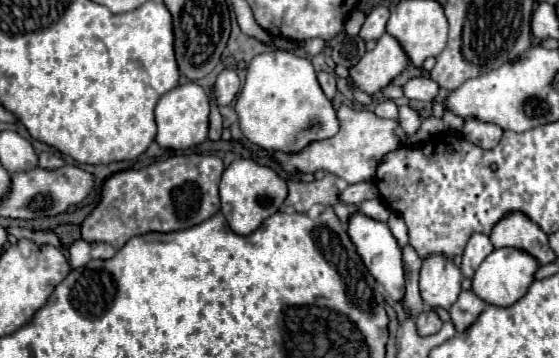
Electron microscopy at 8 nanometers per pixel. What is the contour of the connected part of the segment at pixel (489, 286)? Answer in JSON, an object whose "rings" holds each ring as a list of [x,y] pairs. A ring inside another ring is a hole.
{"rings":[[[516,247],[494,249],[482,261],[482,265],[476,269],[476,275],[472,277],[472,291],[478,297],[482,297],[486,303],[492,303],[498,307],[510,307],[510,305],[514,305],[514,301],[518,301],[526,295],[530,283],[534,281],[538,267],[540,267],[538,259],[522,249],[516,249]]]}

